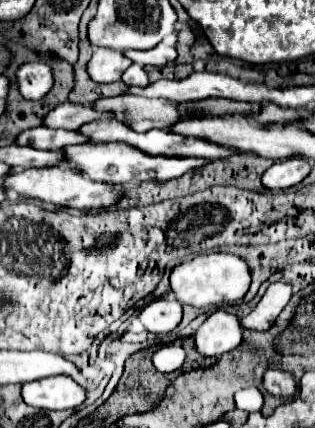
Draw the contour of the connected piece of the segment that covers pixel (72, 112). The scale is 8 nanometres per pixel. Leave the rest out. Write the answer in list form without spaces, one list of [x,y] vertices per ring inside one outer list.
[[[64,102],[64,104],[56,106],[54,110],[50,110],[44,116],[42,126],[46,126],[46,128],[78,130],[84,122],[92,122],[92,120],[100,120],[100,118],[112,118],[112,114],[104,114],[104,112],[98,112],[98,110],[92,110],[86,104]]]

